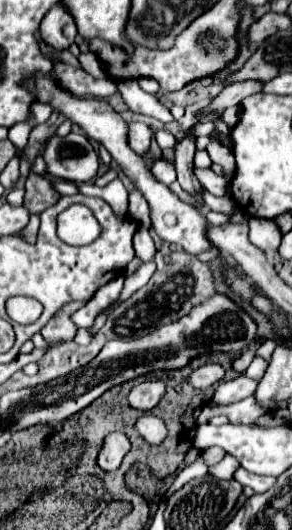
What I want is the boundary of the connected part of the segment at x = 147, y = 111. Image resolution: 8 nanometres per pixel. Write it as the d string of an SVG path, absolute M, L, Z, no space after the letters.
M137 80L119 82L117 88L119 88L121 96L123 96L123 102L129 106L131 112L145 114L145 116L151 116L151 118L157 118L157 120L161 120L163 124L173 122L171 112L167 110L154 95L141 90L139 84L137 84Z

